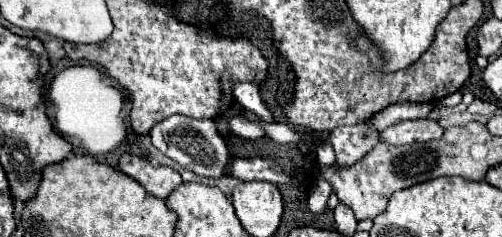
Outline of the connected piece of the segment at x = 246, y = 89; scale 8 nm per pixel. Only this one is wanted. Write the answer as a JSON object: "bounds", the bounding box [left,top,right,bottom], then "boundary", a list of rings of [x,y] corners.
{"bounds":[233,82,273,122],"boundary":[[[235,82],[235,84],[233,84],[233,95],[241,106],[253,110],[253,112],[255,112],[257,116],[261,116],[263,120],[273,122],[273,116],[271,116],[271,112],[263,106],[263,102],[261,102],[261,98],[259,98],[259,90],[257,90],[255,84]]]}

